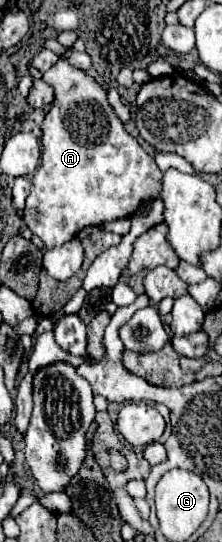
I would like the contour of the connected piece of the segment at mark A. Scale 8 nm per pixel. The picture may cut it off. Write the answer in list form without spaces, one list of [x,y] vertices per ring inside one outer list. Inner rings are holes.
[[[58,60],[42,76],[54,88],[56,104],[42,122],[42,164],[32,178],[32,192],[26,200],[24,222],[46,248],[58,248],[78,236],[88,226],[100,226],[118,218],[132,216],[144,200],[160,196],[162,172],[154,158],[140,148],[140,144],[124,130],[120,118],[114,114],[106,100],[106,90],[96,84],[88,74]]]

